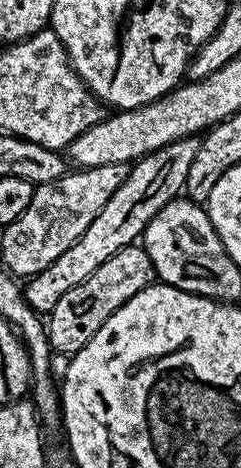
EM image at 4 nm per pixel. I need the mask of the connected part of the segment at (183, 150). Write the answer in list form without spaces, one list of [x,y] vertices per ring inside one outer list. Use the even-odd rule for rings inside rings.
[[[197,135],[184,137],[167,143],[167,147],[149,153],[140,161],[132,162],[127,179],[123,179],[123,183],[119,183],[119,191],[115,191],[115,195],[107,199],[103,211],[99,211],[99,215],[91,219],[91,227],[87,227],[87,231],[83,231],[83,235],[79,235],[79,239],[75,239],[75,243],[71,243],[71,247],[67,247],[67,251],[63,251],[63,255],[55,259],[55,263],[24,282],[25,301],[34,312],[40,315],[50,313],[55,303],[63,299],[65,292],[83,283],[83,279],[87,279],[98,267],[107,263],[107,259],[111,259],[115,251],[134,244],[144,234],[147,223],[151,223],[151,219],[155,219],[155,215],[159,215],[159,211],[163,211],[167,203],[182,196],[201,140]]]

